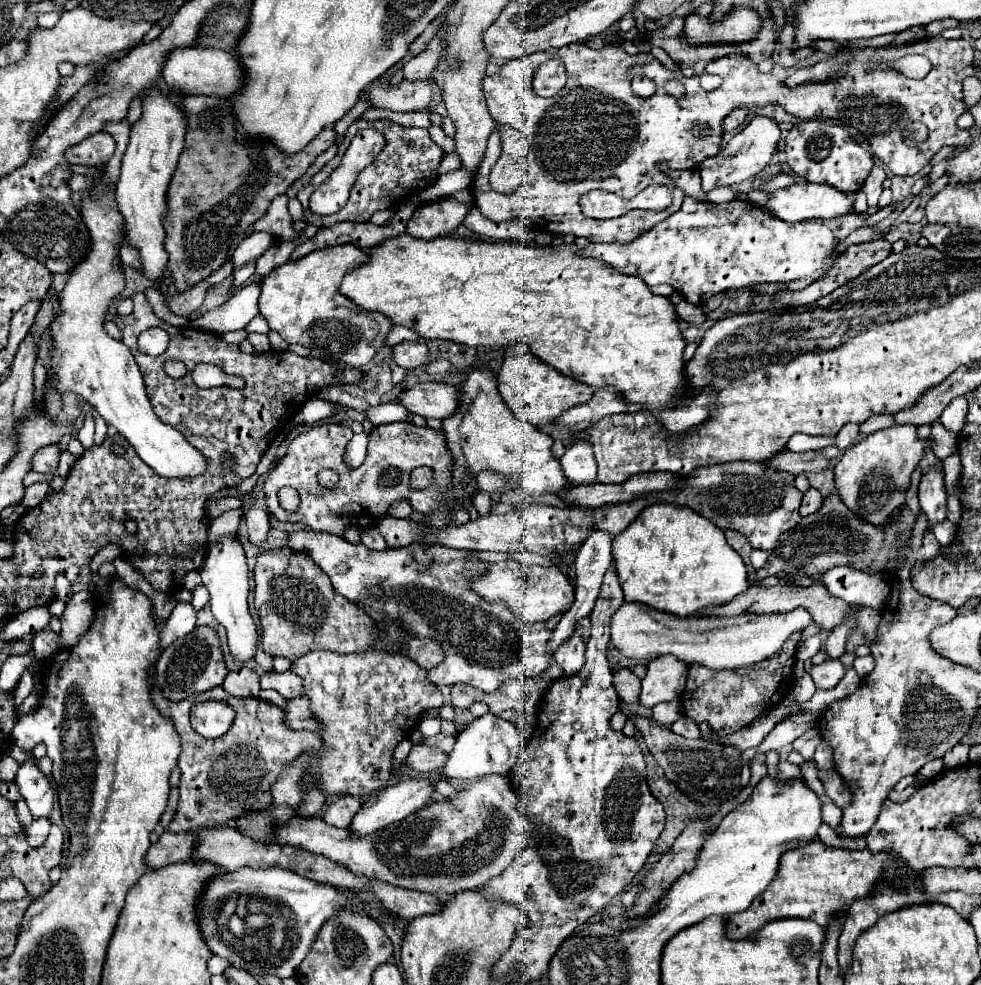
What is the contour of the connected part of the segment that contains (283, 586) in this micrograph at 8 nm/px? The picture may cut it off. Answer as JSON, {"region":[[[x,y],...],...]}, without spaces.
{"region":[[[282,549],[284,557],[278,557],[274,551],[266,551],[258,557],[254,567],[254,581],[256,581],[256,615],[260,617],[262,625],[262,649],[276,657],[288,657],[290,661],[310,653],[310,651],[334,651],[334,653],[358,653],[370,647],[372,639],[378,633],[370,621],[370,617],[352,601],[342,597],[334,591],[328,575],[308,557],[302,553],[290,553],[290,549]]]}

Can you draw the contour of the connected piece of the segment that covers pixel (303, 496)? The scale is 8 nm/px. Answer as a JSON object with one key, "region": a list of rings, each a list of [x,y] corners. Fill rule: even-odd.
{"region":[[[322,423],[320,427],[312,427],[306,433],[300,433],[290,445],[280,463],[268,473],[264,481],[264,501],[268,505],[270,515],[284,523],[302,523],[312,531],[326,531],[338,537],[344,537],[348,527],[374,527],[378,519],[388,515],[388,509],[396,501],[408,501],[414,511],[430,513],[440,501],[440,491],[450,483],[450,455],[446,453],[444,435],[440,429],[416,427],[412,423],[386,423],[382,427],[374,427],[368,435],[368,455],[366,461],[358,469],[348,469],[342,461],[344,447],[350,441],[350,427],[342,423]],[[416,467],[432,469],[432,483],[418,491],[410,485],[410,473]],[[320,469],[334,469],[340,475],[340,485],[336,491],[326,491],[318,487],[316,473]],[[294,487],[300,493],[300,509],[296,513],[286,513],[278,505],[278,489]],[[350,517],[356,517],[358,523],[350,523]]]}

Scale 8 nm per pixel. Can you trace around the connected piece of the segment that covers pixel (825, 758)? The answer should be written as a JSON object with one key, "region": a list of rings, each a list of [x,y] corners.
{"region":[[[824,741],[816,747],[816,755],[814,755],[818,767],[822,769],[834,769],[834,759],[832,759],[832,751],[830,751],[830,745],[826,745]]]}

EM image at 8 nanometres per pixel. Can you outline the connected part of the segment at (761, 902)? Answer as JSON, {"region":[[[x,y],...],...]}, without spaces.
{"region":[[[822,841],[808,843],[806,847],[798,847],[794,851],[786,851],[782,855],[782,863],[778,865],[778,879],[752,905],[742,911],[742,915],[732,915],[726,919],[726,937],[728,939],[744,939],[764,927],[774,919],[784,917],[800,917],[826,927],[840,911],[848,909],[854,901],[866,901],[872,895],[872,889],[890,863],[888,853],[870,853],[864,851],[850,851],[850,849],[830,849]]]}

